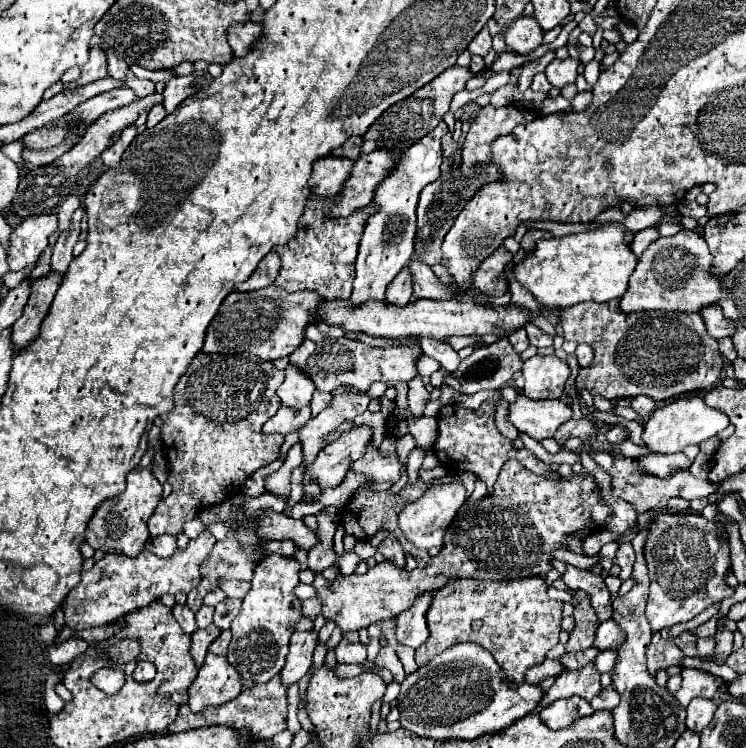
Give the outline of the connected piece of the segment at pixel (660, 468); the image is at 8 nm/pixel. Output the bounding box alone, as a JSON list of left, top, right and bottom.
[639,453,691,477]

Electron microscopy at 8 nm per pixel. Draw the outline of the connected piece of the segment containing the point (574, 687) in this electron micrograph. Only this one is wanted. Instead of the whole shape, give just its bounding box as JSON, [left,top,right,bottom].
[533,663,601,713]

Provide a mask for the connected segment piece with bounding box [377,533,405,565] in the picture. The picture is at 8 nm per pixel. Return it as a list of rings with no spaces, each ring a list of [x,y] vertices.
[[[389,533],[389,537],[385,537],[385,541],[377,547],[379,553],[385,555],[385,559],[391,559],[393,563],[399,563],[399,565],[405,565],[405,553],[403,553],[403,547],[399,545],[399,541]]]

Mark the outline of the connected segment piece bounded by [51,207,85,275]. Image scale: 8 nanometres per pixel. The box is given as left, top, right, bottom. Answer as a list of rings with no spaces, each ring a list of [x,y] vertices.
[[[79,207],[75,213],[73,213],[73,221],[71,221],[71,227],[67,231],[63,231],[53,247],[53,257],[51,257],[51,269],[57,271],[57,273],[65,273],[71,259],[73,259],[73,247],[79,239],[79,233],[81,233],[81,217],[83,217],[85,209]]]

